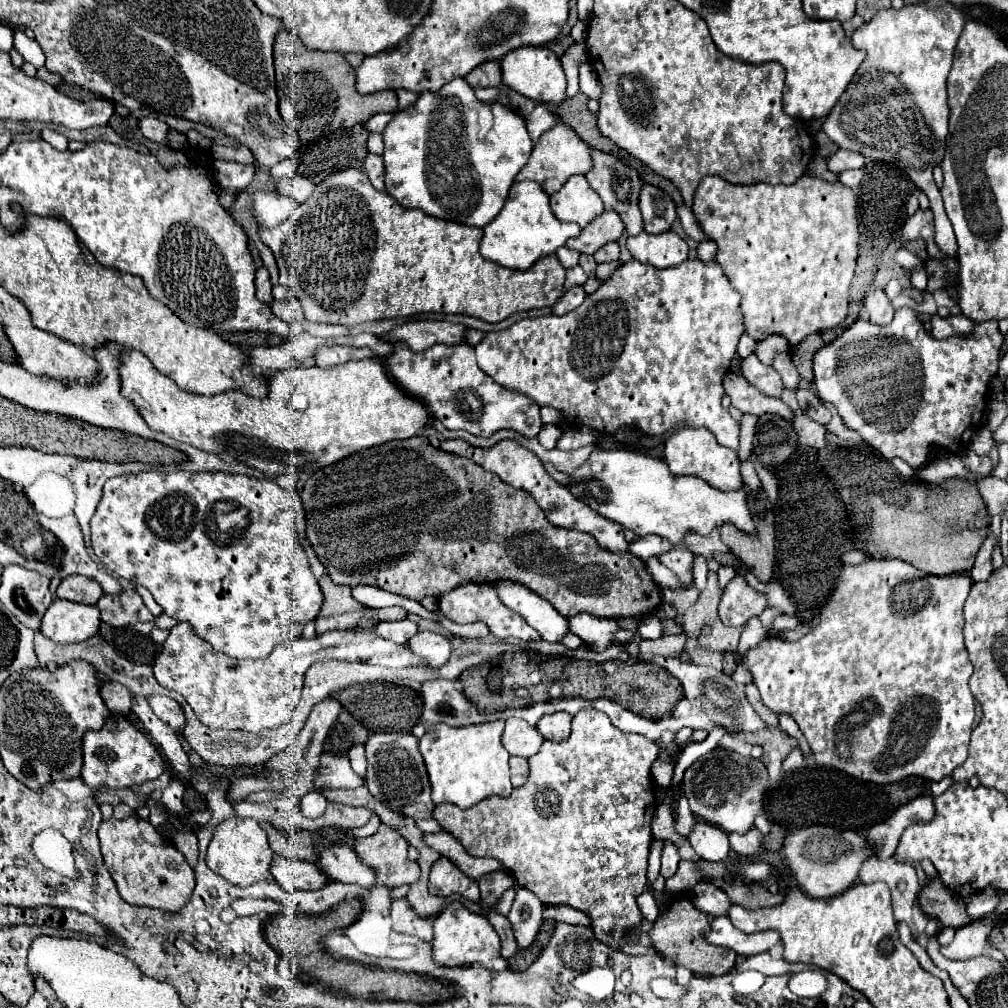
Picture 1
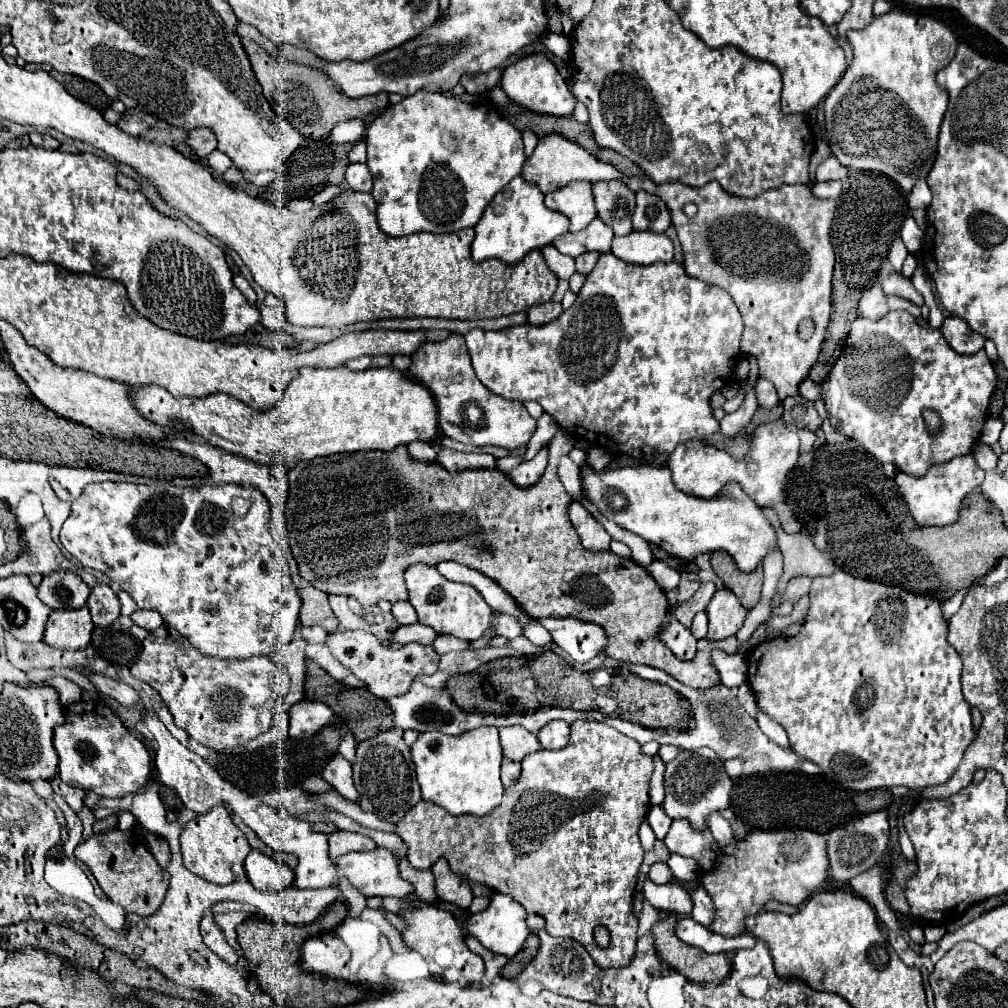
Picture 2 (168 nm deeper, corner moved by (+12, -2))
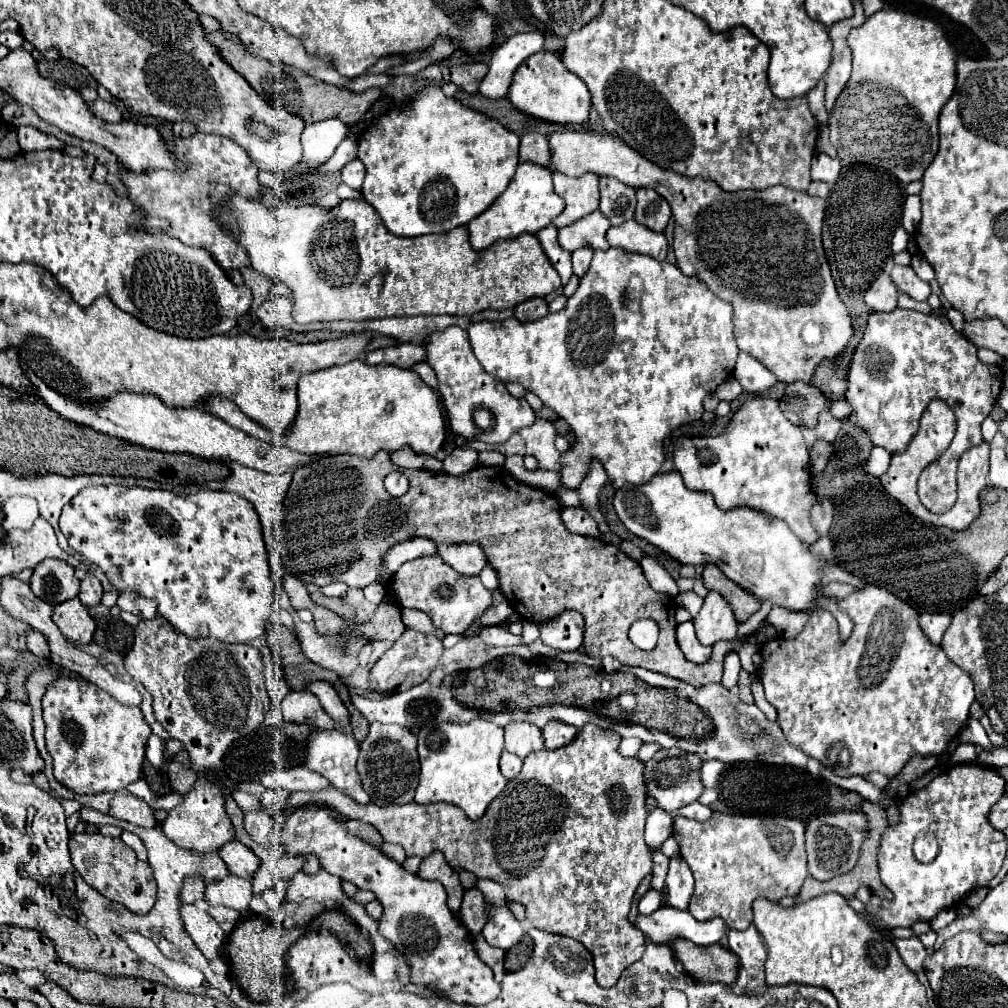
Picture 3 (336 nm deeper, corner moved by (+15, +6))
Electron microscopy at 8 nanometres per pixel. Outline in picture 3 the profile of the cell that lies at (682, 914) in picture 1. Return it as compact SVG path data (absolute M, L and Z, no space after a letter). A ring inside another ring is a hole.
M673 940L671 948L685 972L699 982L733 984L737 980L739 960L729 948L723 948L721 944L697 948L697 944L689 944L689 940Z

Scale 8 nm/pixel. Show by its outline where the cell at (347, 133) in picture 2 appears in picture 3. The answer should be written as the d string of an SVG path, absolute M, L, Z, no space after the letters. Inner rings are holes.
M327 118L321 122L313 122L305 126L301 144L303 144L303 162L301 166L311 168L311 172L327 162L335 148L347 134L347 126L337 118Z

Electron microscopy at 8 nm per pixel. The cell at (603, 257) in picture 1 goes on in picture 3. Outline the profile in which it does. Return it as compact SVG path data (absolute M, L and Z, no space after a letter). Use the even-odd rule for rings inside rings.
M581 248L581 250L575 250L573 252L573 272L575 276L583 276L591 264L591 256L593 256L593 250L591 248Z

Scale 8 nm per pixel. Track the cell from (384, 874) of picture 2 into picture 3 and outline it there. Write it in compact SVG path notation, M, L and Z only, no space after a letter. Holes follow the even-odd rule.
M327 806L297 808L287 816L273 846L283 844L289 854L315 854L323 870L353 882L361 890L371 890L383 904L379 930L407 956L415 984L435 984L453 1002L479 1006L495 1000L499 996L499 984L493 980L491 968L475 954L469 930L447 908L445 888L433 880L421 880L417 874L409 874L375 846L345 832L342 822Z

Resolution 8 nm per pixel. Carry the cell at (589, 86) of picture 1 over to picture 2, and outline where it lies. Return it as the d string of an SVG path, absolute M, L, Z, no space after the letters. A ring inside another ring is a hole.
M546 32L546 34L542 36L542 44L544 44L552 54L568 60L568 56L570 56L570 42L568 42L568 38L566 38L564 34Z

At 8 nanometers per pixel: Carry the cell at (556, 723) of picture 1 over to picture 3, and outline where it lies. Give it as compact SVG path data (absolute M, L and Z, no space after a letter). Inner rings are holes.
M553 720L549 722L545 728L543 728L543 738L545 738L545 748L547 750L555 750L555 748L561 748L565 744L569 744L575 736L577 736L579 728L573 728L569 724L561 724L559 720Z

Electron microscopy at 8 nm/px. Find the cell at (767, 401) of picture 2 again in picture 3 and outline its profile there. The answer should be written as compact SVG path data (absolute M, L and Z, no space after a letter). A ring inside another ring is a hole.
M757 396L745 402L735 412L723 436L679 438L673 448L673 464L689 490L711 492L721 510L735 506L759 508L787 522L805 544L813 544L819 538L809 520L809 510L815 500L809 450L801 428L783 416L777 400Z

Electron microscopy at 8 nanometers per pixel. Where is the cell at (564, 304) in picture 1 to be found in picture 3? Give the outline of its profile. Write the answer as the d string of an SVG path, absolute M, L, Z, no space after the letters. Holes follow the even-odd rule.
M529 298L515 308L515 318L519 320L539 320L547 314L549 314L549 306L545 298Z

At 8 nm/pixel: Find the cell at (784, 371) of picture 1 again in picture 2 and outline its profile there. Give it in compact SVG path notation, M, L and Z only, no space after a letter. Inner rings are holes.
M806 378L802 384L800 384L800 394L806 398L806 400L822 400L822 394L820 394L820 386L814 384L810 378Z

